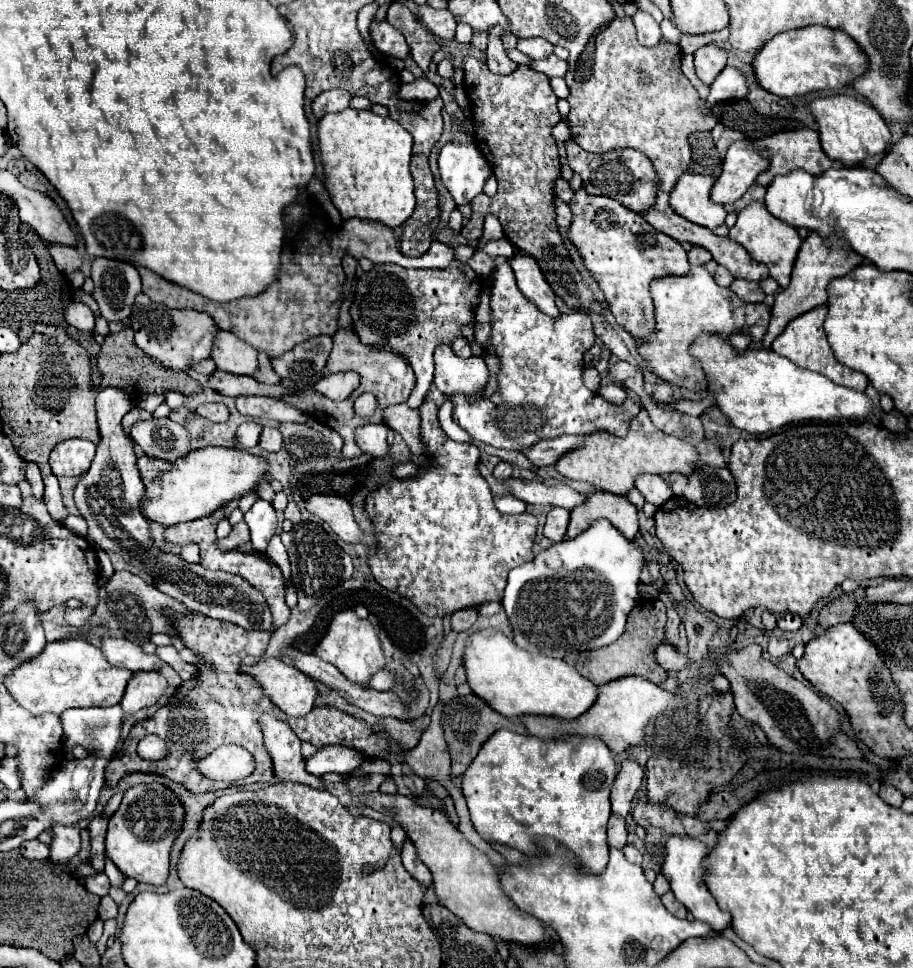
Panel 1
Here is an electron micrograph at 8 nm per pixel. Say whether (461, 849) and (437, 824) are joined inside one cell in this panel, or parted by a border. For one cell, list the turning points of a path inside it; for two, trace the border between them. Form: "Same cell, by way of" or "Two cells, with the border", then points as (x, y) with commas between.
Same cell, by way of (450, 837)

